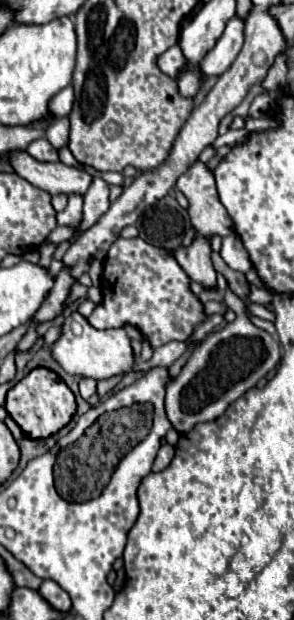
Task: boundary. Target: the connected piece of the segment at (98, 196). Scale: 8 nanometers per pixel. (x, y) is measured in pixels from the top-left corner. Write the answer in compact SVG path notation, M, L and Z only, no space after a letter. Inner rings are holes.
M94 176L88 192L84 194L84 218L82 224L78 227L70 239L70 243L76 242L76 238L80 234L84 234L84 230L88 230L88 226L92 226L92 222L96 222L96 218L100 218L110 206L110 186L106 180L102 180L100 176Z

